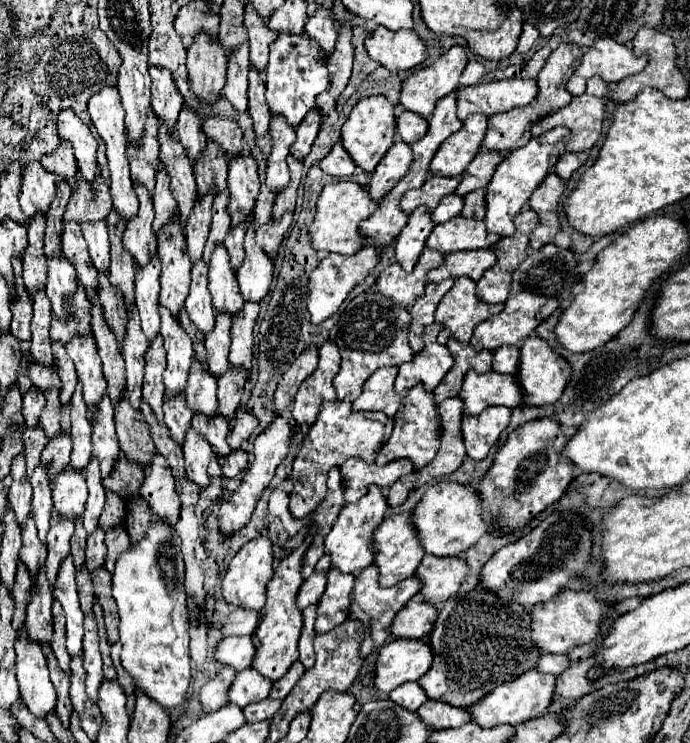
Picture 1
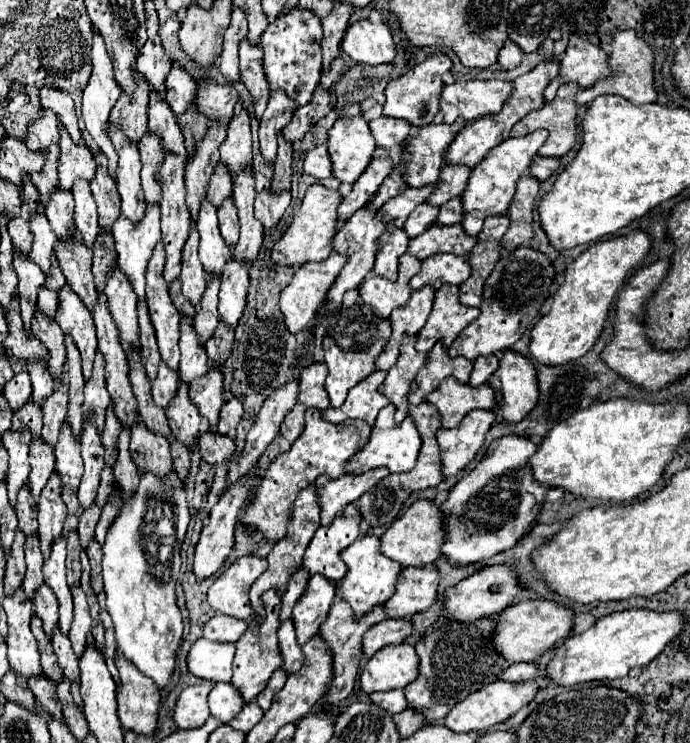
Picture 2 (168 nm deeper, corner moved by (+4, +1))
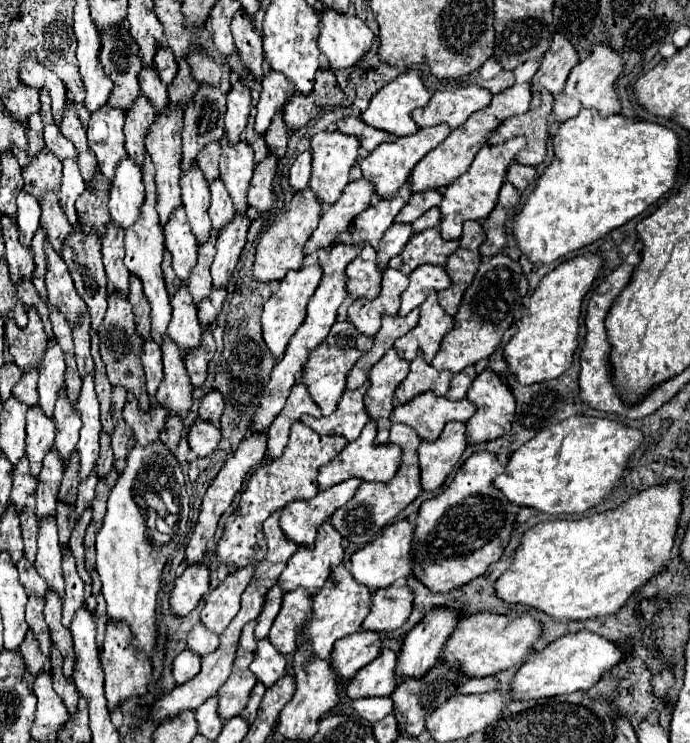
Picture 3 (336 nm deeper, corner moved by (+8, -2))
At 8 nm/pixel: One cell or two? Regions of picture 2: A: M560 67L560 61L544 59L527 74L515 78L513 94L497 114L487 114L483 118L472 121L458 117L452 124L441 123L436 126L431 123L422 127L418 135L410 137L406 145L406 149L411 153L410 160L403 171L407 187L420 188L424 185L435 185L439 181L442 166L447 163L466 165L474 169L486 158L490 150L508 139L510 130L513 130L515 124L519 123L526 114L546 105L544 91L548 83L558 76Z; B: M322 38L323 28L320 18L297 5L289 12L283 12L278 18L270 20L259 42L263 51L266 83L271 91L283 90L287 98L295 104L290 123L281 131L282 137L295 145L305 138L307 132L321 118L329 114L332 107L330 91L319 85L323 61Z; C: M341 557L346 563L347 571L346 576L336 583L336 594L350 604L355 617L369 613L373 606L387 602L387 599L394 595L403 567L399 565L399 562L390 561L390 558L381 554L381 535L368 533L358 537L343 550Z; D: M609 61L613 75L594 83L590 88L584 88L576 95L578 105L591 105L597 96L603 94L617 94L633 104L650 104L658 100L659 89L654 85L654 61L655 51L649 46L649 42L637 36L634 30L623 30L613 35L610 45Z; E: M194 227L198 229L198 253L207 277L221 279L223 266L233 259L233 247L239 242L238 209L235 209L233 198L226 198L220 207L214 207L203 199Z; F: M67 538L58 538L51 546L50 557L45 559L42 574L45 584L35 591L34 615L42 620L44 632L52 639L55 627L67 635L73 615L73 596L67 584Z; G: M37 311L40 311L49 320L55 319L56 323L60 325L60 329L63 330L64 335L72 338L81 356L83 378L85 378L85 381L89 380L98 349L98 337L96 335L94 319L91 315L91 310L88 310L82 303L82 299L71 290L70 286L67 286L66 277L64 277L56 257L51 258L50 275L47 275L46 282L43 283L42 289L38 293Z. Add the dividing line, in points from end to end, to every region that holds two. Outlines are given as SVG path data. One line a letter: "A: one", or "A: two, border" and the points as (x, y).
A: two, border (467, 121), (447, 148), (444, 154), (446, 163)
B: two, border (318, 84), (309, 100), (303, 105), (295, 107)
C: one
D: one
E: two, border (217, 207), (216, 217), (221, 237), (232, 247)
F: two, border (45, 584), (51, 589), (58, 603), (57, 626)
G: two, border (66, 285), (59, 291), (55, 318)

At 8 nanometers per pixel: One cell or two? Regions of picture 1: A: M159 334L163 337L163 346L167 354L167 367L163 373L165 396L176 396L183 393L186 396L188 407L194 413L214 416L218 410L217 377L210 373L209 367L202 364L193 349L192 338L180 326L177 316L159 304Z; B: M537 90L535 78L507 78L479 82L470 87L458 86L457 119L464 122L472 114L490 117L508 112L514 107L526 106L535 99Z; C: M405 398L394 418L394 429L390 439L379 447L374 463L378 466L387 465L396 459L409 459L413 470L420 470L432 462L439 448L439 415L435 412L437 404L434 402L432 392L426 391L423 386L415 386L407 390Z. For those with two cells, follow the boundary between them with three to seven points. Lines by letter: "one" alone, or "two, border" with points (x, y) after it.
A: two, border (194, 356), (189, 366), (183, 392)
B: one
C: one

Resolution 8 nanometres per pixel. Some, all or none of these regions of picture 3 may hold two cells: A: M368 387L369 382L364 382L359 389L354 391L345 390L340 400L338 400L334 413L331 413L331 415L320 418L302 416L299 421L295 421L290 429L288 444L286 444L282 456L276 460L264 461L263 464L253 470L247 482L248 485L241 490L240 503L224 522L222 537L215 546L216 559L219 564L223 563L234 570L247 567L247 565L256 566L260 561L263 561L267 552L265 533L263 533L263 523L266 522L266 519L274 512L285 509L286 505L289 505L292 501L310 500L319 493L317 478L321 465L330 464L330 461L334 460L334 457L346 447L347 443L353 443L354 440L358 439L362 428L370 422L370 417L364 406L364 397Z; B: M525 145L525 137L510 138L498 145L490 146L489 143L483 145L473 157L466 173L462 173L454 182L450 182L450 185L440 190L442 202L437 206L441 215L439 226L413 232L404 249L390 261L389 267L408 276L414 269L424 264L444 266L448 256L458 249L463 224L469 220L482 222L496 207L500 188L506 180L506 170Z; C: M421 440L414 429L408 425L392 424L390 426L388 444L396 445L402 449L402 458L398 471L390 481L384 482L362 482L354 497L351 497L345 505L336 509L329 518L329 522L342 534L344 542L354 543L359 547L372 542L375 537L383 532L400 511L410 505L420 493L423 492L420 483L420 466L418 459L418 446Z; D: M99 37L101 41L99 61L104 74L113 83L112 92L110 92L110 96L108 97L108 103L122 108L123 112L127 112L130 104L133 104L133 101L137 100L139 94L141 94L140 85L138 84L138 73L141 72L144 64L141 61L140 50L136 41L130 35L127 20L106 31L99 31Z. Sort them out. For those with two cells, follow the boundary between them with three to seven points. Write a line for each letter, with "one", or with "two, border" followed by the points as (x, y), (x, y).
A: two, border (299, 421), (319, 434), (338, 435), (347, 442)
B: two, border (438, 227), (439, 234), (444, 239), (458, 240)
C: one
D: one

